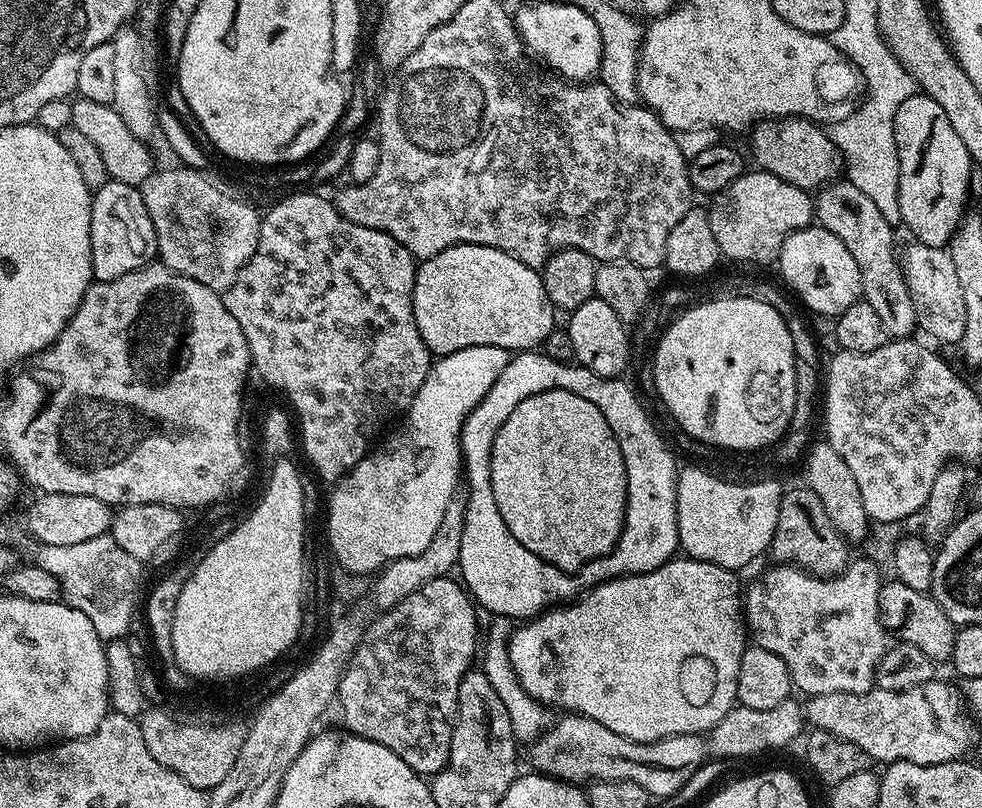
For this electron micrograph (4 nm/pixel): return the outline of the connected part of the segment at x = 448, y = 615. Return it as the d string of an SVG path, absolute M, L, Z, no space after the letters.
M448 576L438 578L434 582L426 582L424 586L414 590L412 594L393 605L392 608L381 611L377 615L380 617L373 624L371 621L365 627L364 634L360 638L360 644L352 653L344 677L340 679L338 704L340 700L340 708L344 711L343 727L354 736L365 736L370 742L378 742L382 746L386 746L386 750L394 750L394 754L398 754L398 758L402 758L402 762L406 762L406 766L410 766L424 778L435 776L448 765L452 727L456 724L456 711L458 710L458 682L462 682L464 675L473 667L472 655L475 652L477 655L478 652L478 644L476 648L476 612L478 613L478 608L467 591L457 581L456 584Z

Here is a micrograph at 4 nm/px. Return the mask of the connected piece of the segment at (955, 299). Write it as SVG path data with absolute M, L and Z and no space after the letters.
M919 242L903 245L899 253L900 269L916 307L918 324L936 340L944 344L959 345L966 334L966 302L958 270L952 261L951 251L931 248Z

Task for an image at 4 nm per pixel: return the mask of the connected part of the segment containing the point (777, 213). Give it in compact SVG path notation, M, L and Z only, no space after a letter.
M748 170L738 177L725 192L719 193L710 207L709 216L714 236L718 238L718 246L725 257L732 260L745 260L748 264L768 264L777 259L780 247L792 232L807 228L814 220L814 200L805 189L782 182L774 174L763 170Z

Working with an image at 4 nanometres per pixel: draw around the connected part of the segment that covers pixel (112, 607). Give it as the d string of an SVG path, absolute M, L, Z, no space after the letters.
M110 534L75 543L74 546L40 544L37 549L35 563L54 574L60 584L63 603L86 614L101 640L122 640L129 635L132 615L138 612L136 591L140 588L141 561L126 554Z

